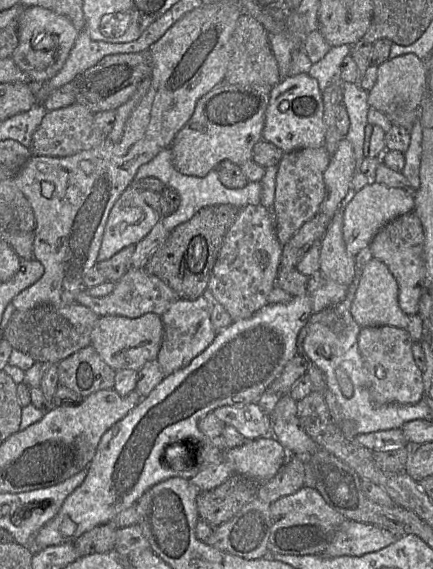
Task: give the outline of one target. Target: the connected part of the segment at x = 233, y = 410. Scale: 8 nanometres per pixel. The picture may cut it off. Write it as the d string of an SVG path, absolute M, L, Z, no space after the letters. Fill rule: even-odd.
M257 402L243 407L221 406L212 413L226 425L235 427L246 440L271 436L272 419Z

